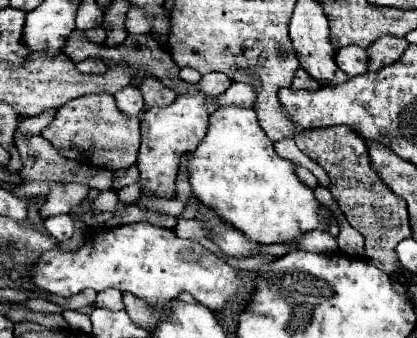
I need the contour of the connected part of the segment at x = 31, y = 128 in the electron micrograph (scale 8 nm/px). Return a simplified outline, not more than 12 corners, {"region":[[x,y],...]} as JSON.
{"region":[[55,112],[23,118],[17,132],[37,136],[51,124]]}

